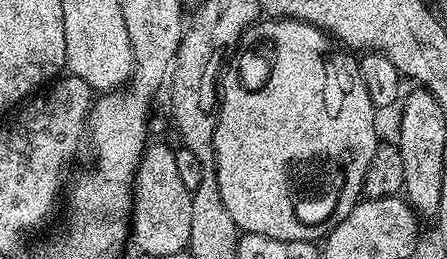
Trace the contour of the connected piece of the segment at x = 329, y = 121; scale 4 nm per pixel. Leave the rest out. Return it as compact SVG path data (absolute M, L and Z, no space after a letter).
M262 18L244 31L241 39L232 52L227 66L223 71L223 78L219 83L219 106L217 108L217 124L215 125L215 165L217 166L217 180L219 181L219 197L223 197L223 205L227 205L227 213L231 213L231 221L235 221L238 232L247 235L262 235L275 241L310 241L314 238L314 229L308 228L293 214L292 205L286 194L286 168L293 159L311 155L339 155L355 185L364 186L365 175L371 165L371 157L375 157L375 149L379 146L377 139L378 108L373 106L367 88L363 86L363 73L358 56L352 50L331 41L330 36L319 30L315 25L304 23L301 19Z

